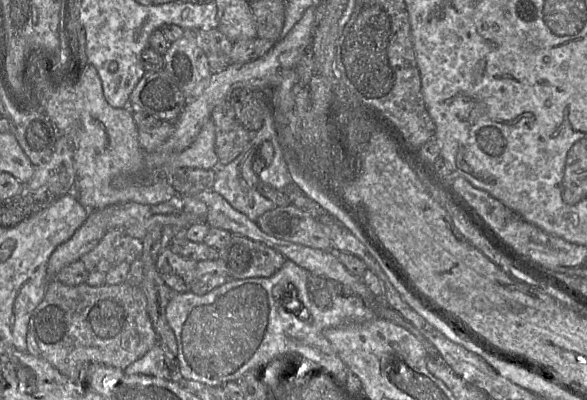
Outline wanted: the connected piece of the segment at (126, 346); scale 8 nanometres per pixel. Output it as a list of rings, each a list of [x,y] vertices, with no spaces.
[[[56,279],[50,280],[43,300],[30,318],[29,327],[39,346],[40,356],[75,381],[84,381],[84,369],[91,363],[124,370],[157,343],[157,334],[147,312],[145,294],[140,286],[129,283],[93,287],[86,283],[68,286]]]

